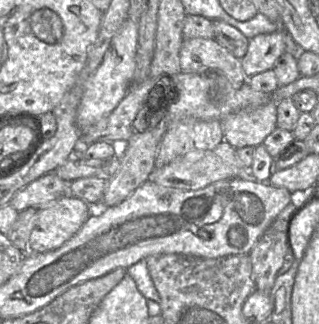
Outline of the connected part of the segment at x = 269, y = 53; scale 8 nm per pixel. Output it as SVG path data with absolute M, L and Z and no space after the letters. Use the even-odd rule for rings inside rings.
M283 28L249 39L248 50L241 58L246 77L274 68L280 56L290 49L290 36Z

